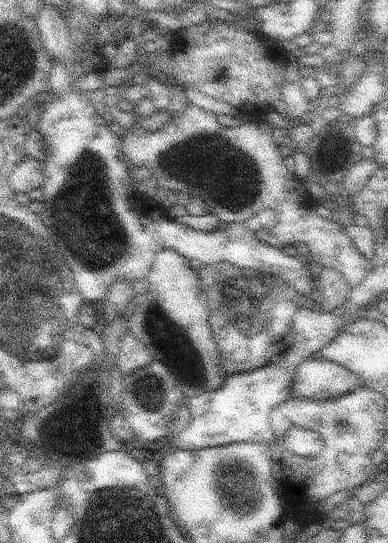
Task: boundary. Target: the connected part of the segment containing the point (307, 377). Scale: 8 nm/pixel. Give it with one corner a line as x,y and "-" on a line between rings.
309,358
299,365
293,377
291,397
315,401
337,399
355,391
359,385
362,385
359,377
342,365
325,358

